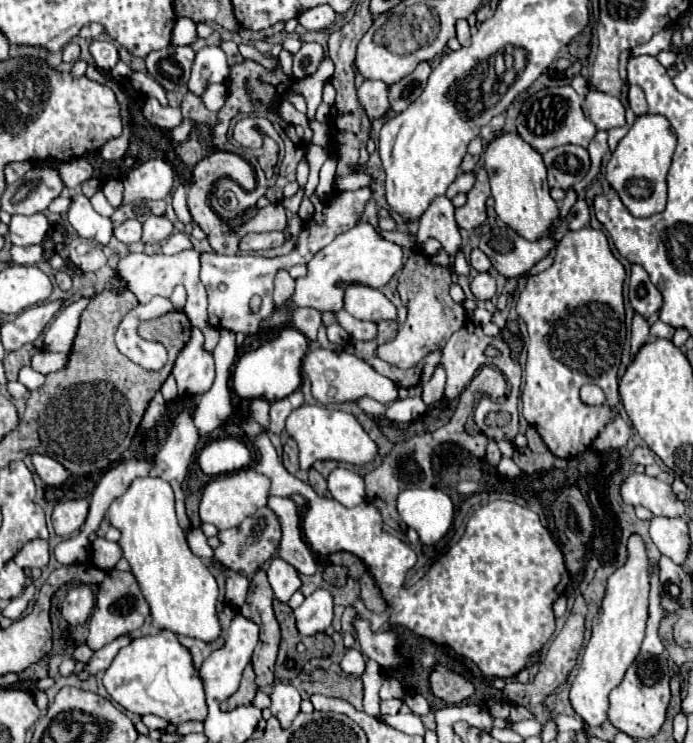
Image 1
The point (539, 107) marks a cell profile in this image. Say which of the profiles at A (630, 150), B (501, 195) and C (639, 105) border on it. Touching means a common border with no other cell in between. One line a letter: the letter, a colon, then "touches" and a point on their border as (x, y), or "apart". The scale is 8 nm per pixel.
A: apart
B: touches (528, 143)
C: apart

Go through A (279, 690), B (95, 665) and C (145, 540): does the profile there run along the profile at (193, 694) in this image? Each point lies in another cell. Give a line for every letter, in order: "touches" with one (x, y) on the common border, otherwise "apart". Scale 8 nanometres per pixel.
A: apart
B: touches (118, 652)
C: touches (168, 630)

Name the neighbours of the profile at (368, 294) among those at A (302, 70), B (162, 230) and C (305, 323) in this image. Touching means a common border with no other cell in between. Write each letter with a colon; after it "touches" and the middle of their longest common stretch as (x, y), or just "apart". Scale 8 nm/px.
A: apart
B: apart
C: apart

